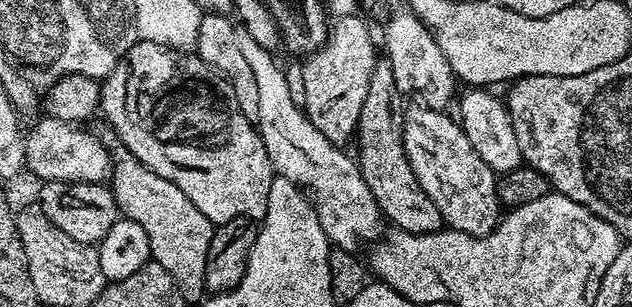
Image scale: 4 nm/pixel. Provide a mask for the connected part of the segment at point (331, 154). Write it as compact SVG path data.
M247 35L239 36L240 55L244 55L245 62L252 69L252 76L256 79L258 97L258 116L256 128L262 137L264 147L268 151L268 159L272 163L275 174L288 178L292 183L308 191L314 202L314 210L318 213L320 227L324 227L326 238L331 246L339 249L357 250L358 237L367 243L373 242L383 232L384 218L376 199L372 199L372 191L368 191L368 183L364 183L364 175L358 169L357 160L345 152L345 148L331 143L312 127L306 117L306 111L296 100L296 93L290 90L290 81L286 73L274 62L275 54L260 47L256 41Z

